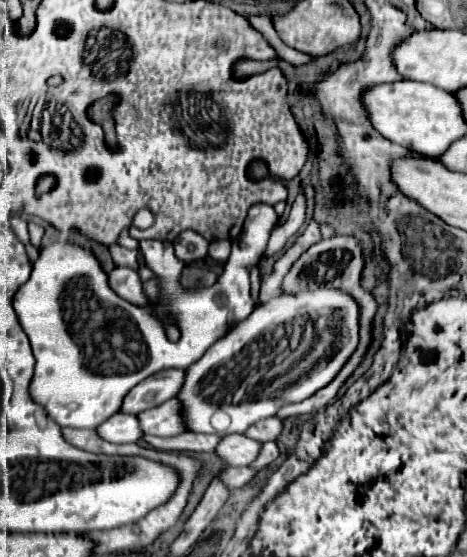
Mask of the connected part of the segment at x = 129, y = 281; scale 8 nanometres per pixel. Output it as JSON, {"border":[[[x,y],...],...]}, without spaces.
{"border":[[[114,268],[112,272],[108,272],[108,282],[110,288],[124,300],[138,304],[138,306],[146,306],[148,298],[142,292],[142,284],[138,278],[138,272],[134,272],[132,268]]]}

